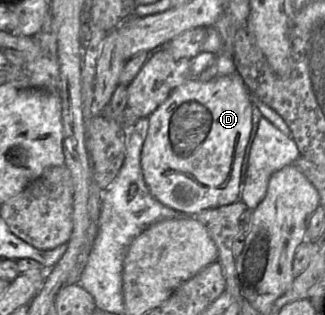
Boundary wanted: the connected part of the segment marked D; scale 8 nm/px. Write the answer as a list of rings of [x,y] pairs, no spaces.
[[[237,71],[206,82],[193,77],[174,89],[148,118],[141,167],[151,194],[163,205],[187,215],[239,200],[242,163],[252,128],[252,105],[253,98]]]

